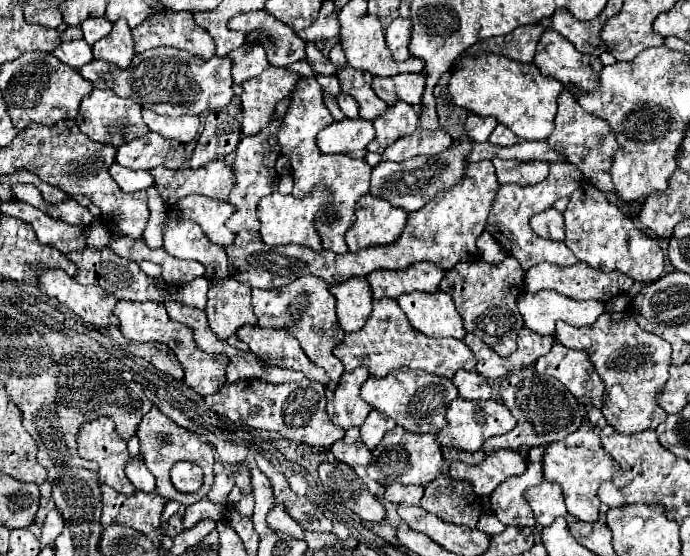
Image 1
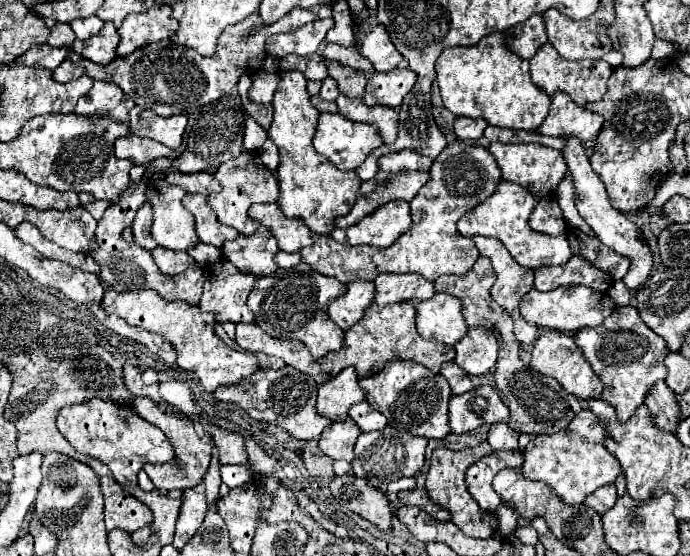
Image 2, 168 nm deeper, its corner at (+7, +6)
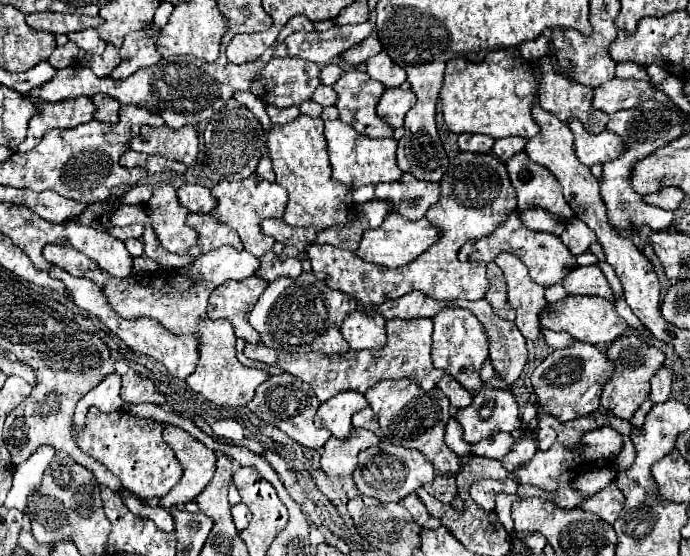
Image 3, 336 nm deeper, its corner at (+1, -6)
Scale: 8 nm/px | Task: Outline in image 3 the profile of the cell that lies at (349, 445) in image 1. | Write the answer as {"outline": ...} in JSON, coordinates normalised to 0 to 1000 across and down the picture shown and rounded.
{"outline":[[[512,770],[500,791],[477,788],[465,813],[465,842],[474,856],[509,856],[517,842],[517,817],[549,795],[541,777],[526,770]]]}

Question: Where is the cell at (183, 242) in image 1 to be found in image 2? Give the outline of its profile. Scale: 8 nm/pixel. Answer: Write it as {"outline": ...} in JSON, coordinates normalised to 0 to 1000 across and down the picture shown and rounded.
{"outline":[[[233,320],[213,331],[213,360],[222,371],[222,432],[245,450],[271,453],[288,439],[283,421],[283,392],[262,367],[268,342],[248,335]]]}

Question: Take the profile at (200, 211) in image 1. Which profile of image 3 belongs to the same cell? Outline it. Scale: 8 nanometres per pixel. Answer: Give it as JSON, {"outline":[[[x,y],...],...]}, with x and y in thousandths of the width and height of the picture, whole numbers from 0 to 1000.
{"outline":[[[274,385],[271,406],[288,417],[288,432],[274,450],[274,460],[291,460],[320,442],[338,442],[346,453],[352,450],[346,424],[338,421],[335,410],[326,410],[326,403],[314,403],[314,396],[309,396],[303,385]]]}

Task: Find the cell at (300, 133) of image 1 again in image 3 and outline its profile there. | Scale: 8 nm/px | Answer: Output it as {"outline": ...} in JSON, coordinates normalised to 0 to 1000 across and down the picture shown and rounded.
{"outline":[[[433,209],[419,223],[396,223],[387,241],[387,266],[401,331],[419,349],[419,363],[410,396],[419,406],[459,406],[462,414],[500,403],[506,374],[512,371],[509,342],[500,331],[480,324],[480,302],[474,284],[474,259],[468,245],[468,216]]]}

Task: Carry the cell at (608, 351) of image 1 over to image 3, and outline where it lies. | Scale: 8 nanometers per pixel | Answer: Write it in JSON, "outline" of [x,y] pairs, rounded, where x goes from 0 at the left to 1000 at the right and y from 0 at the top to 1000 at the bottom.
{"outline":[[[914,601],[914,604],[894,608],[880,626],[880,640],[891,655],[891,673],[874,698],[871,730],[880,741],[886,741],[888,748],[912,755],[920,745],[920,737],[926,734],[926,727],[941,712],[941,683],[964,651],[964,637],[955,626],[943,622],[938,612],[929,612],[929,604]]]}

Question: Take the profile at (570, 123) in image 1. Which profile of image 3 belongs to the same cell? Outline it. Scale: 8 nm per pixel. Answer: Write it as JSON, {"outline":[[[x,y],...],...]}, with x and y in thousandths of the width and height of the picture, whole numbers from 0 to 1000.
{"outline":[[[828,216],[825,230],[833,245],[833,277],[842,295],[848,299],[862,299],[862,295],[877,295],[886,288],[894,288],[906,270],[906,255],[888,241],[888,237],[871,237],[871,245],[854,245],[848,230],[842,230],[839,216]]]}

